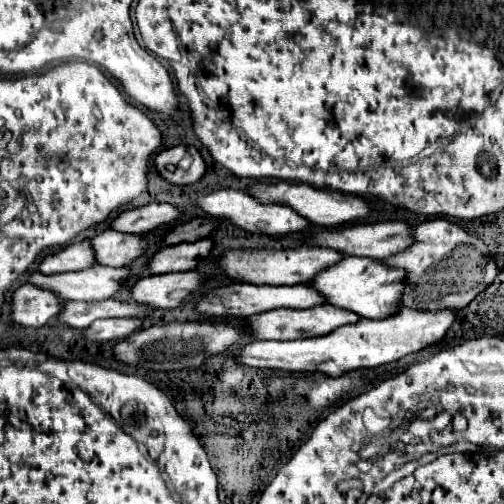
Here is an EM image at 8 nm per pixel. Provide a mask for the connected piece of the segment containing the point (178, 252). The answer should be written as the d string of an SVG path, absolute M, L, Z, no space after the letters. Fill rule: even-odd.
M196 240L192 244L176 244L158 250L146 264L150 274L166 274L166 272L186 272L196 268L202 258L208 258L212 250L212 240Z

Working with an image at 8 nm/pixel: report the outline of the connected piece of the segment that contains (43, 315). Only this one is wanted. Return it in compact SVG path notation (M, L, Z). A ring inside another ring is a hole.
M24 284L14 290L10 300L10 318L14 324L40 328L60 308L60 298L48 294L44 290L36 290L36 286Z

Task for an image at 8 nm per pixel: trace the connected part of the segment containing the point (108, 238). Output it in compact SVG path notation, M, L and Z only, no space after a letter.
M104 230L102 234L94 236L90 240L90 244L94 248L96 264L118 268L118 266L130 264L136 256L140 256L144 252L146 240L144 240L144 236Z

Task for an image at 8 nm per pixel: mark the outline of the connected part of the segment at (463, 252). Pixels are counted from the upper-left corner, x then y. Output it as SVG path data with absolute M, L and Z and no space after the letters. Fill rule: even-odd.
M434 218L412 226L412 244L382 260L384 266L400 268L406 272L406 288L398 302L398 308L412 310L452 310L466 308L498 274L498 266L492 254L484 254L484 244L468 236L458 224L444 218Z

